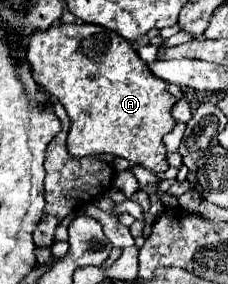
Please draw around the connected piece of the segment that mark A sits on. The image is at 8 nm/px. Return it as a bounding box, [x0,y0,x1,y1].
[26,24,176,174]

